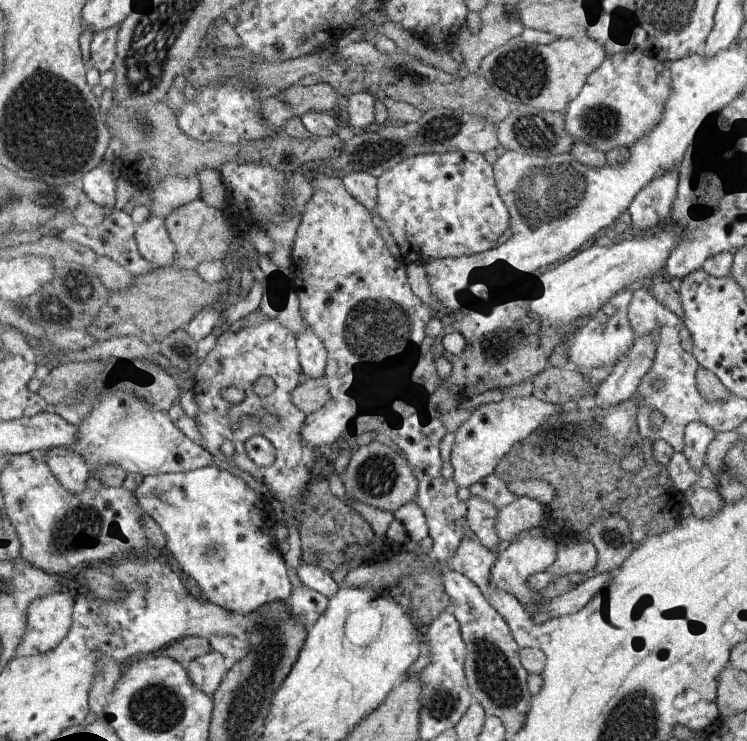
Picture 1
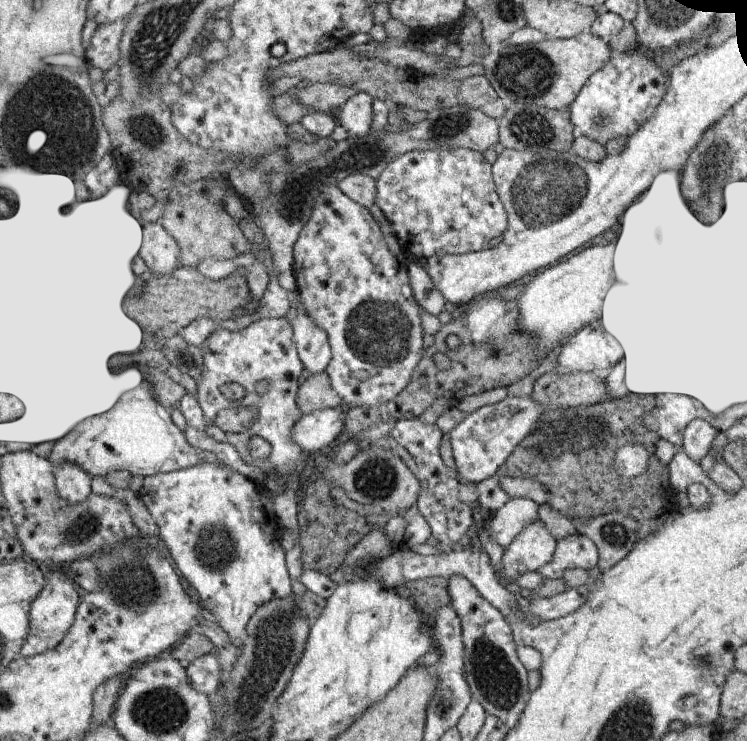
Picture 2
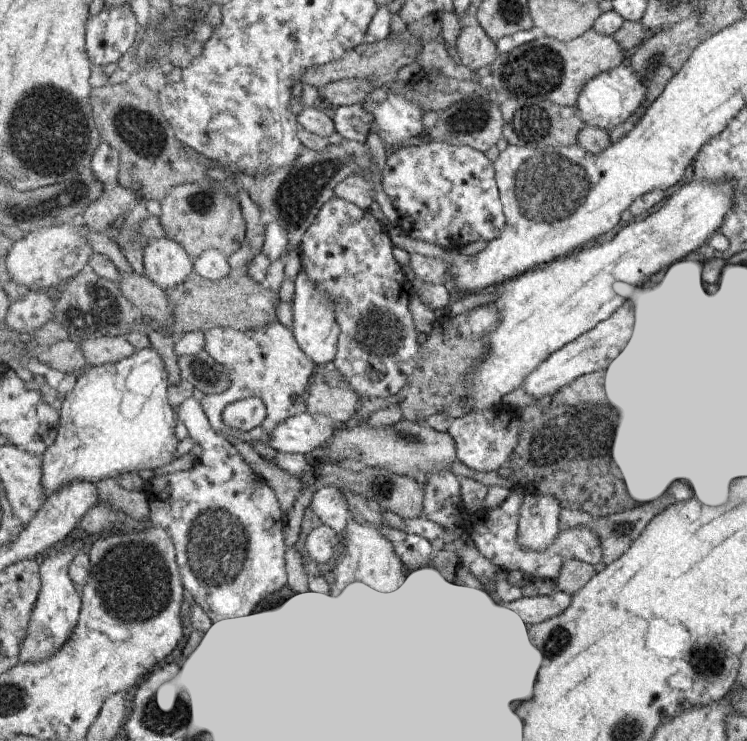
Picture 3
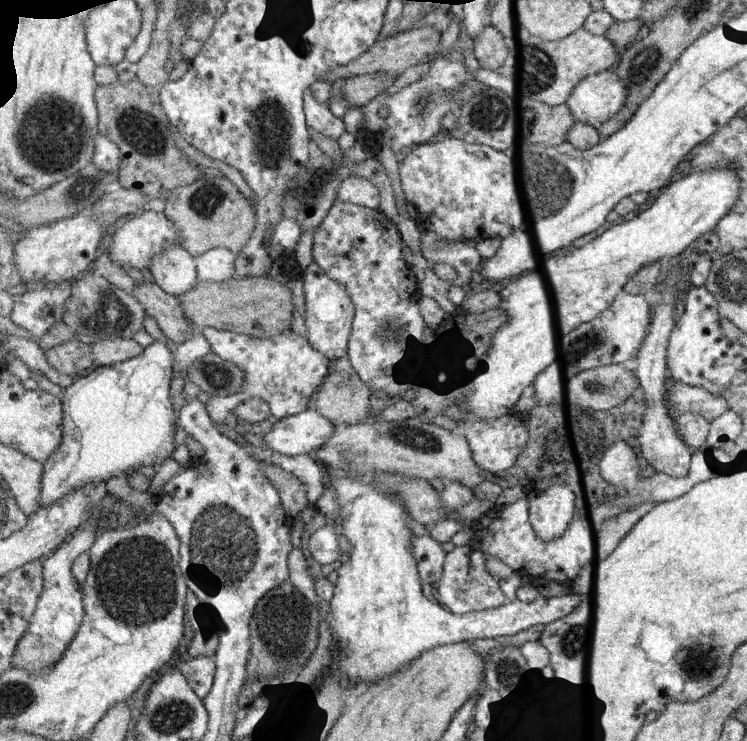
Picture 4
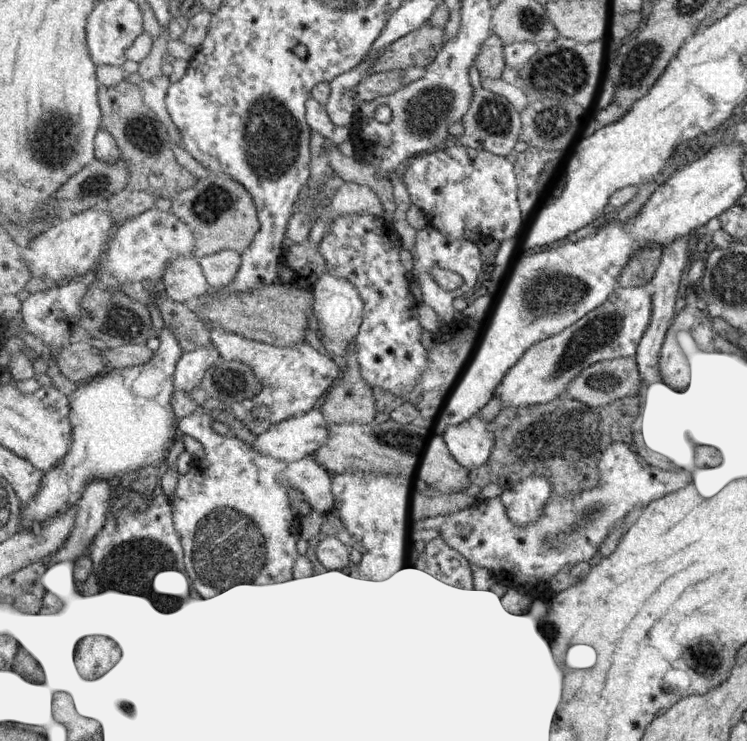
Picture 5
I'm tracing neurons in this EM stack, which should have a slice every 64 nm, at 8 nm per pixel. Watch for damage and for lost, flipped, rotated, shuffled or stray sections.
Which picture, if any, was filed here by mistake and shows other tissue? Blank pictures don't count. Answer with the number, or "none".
none

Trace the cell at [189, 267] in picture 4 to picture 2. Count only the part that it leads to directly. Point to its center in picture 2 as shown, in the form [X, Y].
[158, 248]

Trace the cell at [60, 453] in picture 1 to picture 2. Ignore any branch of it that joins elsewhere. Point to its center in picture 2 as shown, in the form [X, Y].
[74, 482]

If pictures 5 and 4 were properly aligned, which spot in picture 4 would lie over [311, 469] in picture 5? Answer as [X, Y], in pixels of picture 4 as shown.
[306, 466]

